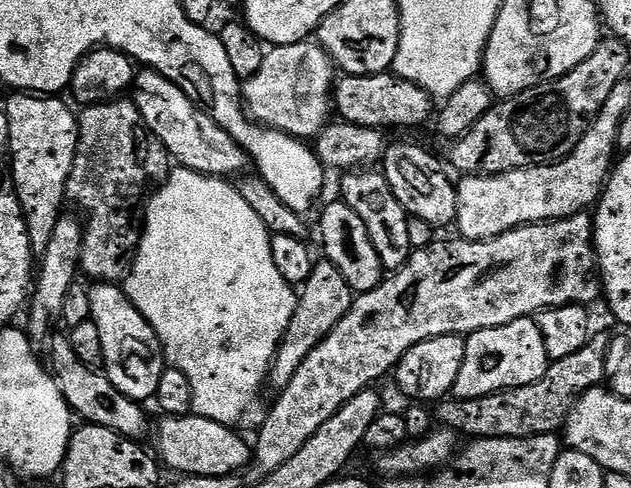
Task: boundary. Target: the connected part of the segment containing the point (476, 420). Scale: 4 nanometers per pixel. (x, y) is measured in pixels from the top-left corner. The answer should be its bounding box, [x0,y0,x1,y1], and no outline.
[436,338,606,439]

